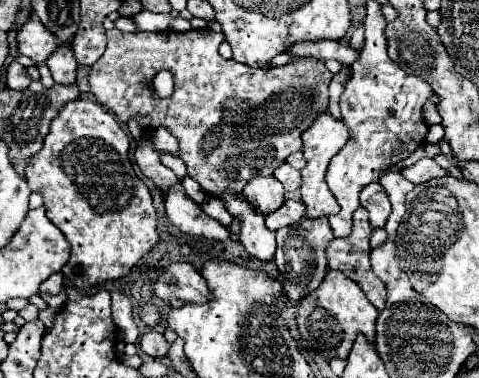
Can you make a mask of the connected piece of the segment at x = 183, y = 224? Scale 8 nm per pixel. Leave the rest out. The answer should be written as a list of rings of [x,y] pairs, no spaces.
[[[176,183],[172,189],[168,189],[164,207],[166,207],[166,215],[168,215],[170,223],[186,235],[204,237],[204,239],[212,239],[212,241],[230,239],[228,229],[224,225],[220,225],[218,221],[214,221],[212,217],[208,217],[200,209],[198,203],[188,199],[184,193],[184,187],[180,183]]]

